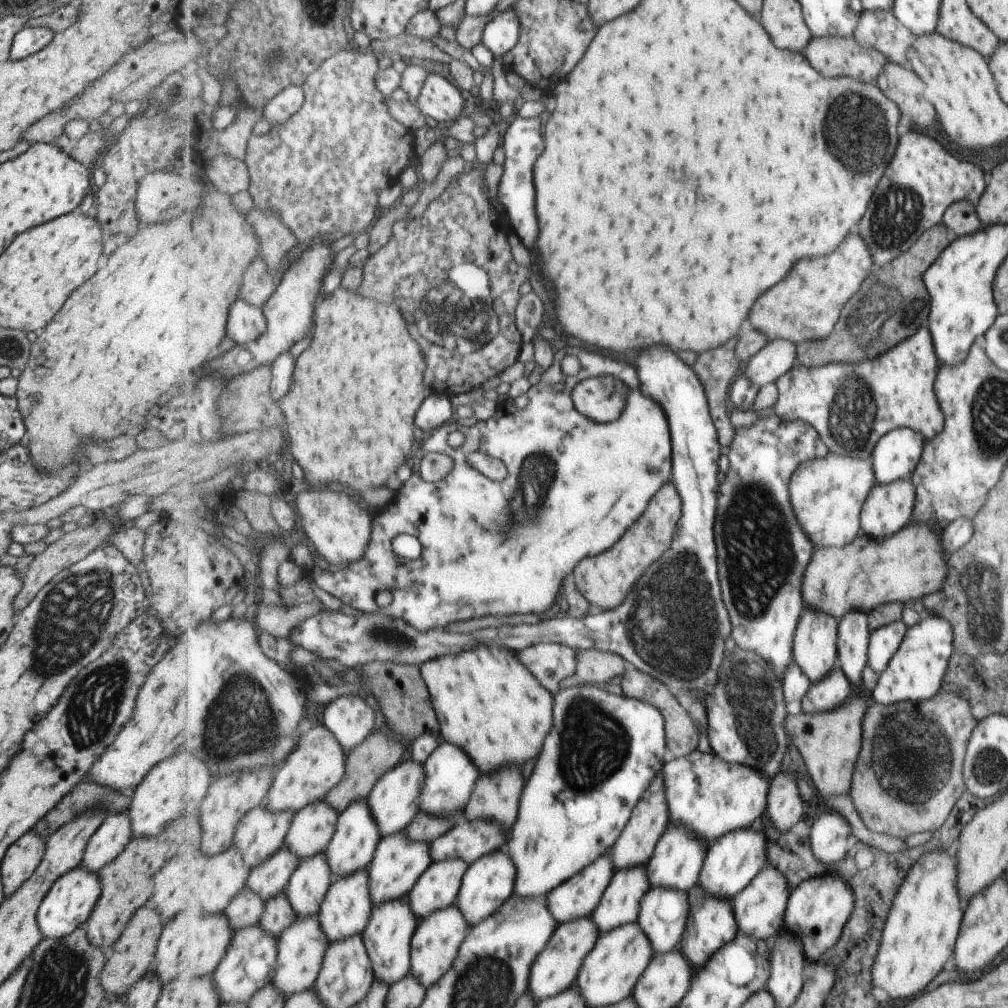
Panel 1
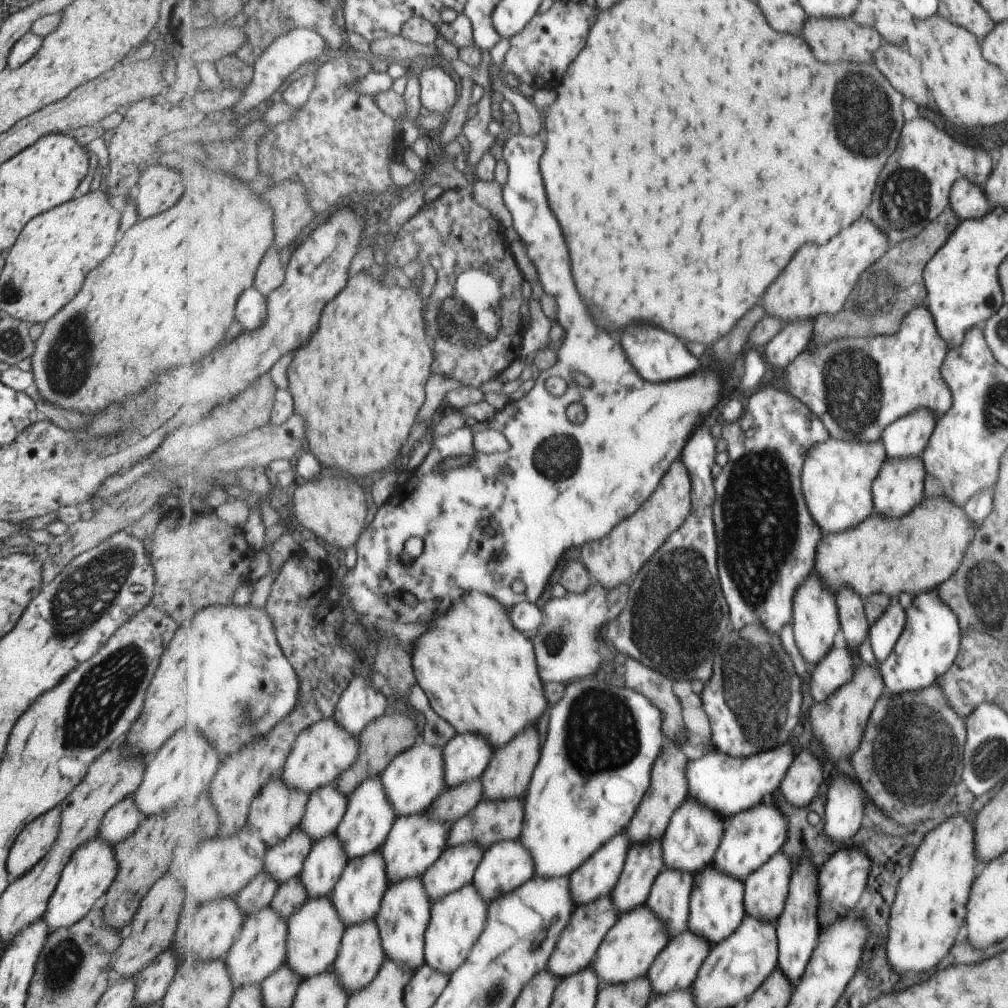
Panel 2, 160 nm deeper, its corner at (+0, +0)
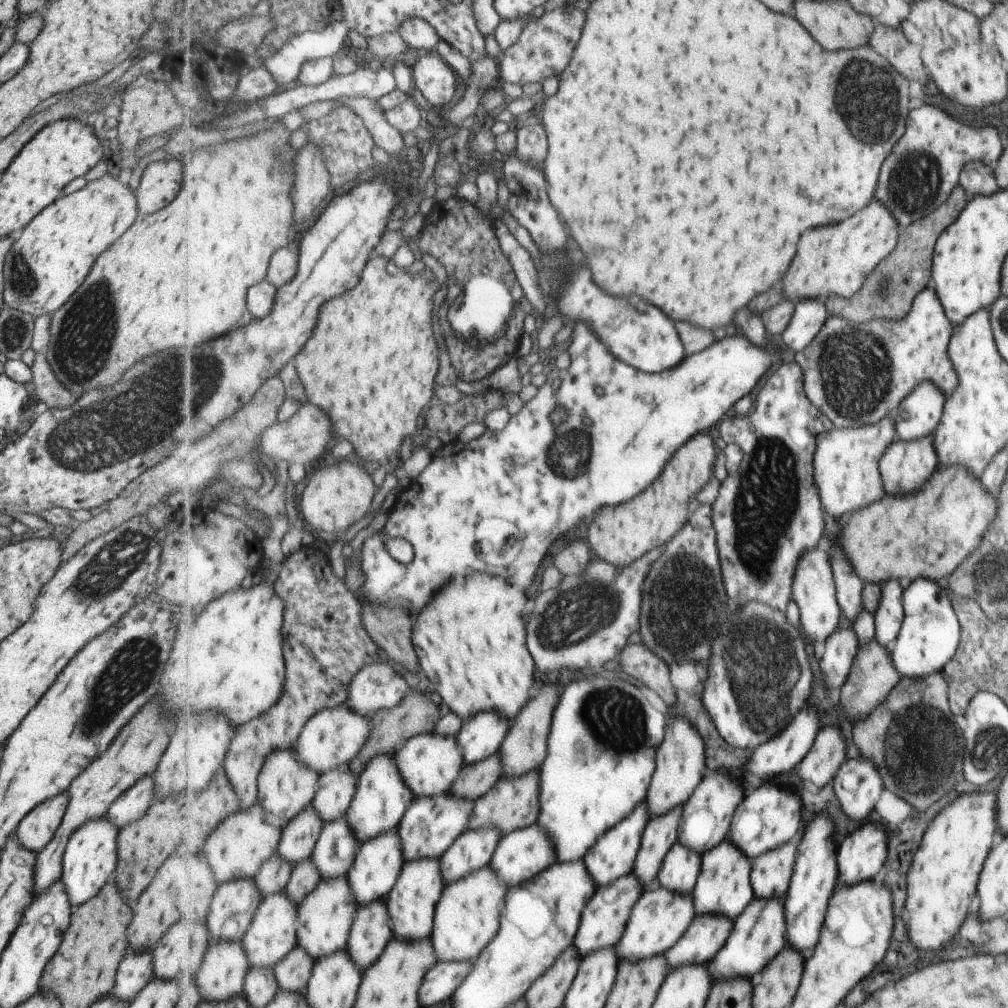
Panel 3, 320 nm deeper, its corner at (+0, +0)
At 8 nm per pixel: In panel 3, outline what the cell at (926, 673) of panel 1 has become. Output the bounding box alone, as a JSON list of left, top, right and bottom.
[889,579,959,679]

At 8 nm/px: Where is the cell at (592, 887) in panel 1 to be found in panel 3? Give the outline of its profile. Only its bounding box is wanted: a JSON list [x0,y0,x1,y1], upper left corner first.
[584,800,650,887]

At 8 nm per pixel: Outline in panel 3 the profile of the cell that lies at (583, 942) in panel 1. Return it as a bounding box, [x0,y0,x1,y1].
[574,870,647,958]

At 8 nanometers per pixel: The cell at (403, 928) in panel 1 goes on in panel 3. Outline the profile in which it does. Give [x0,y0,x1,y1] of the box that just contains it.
[387,859,446,941]

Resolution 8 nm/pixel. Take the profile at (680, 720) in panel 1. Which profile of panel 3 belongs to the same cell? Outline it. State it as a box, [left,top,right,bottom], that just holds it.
[619,643,677,706]

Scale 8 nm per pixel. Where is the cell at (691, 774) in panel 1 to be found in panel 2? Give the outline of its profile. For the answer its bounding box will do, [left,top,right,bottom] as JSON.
[687,740,799,820]

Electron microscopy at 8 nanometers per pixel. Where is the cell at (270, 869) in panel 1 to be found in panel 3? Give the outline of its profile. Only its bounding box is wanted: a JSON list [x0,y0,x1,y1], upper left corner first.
[277,805,323,866]

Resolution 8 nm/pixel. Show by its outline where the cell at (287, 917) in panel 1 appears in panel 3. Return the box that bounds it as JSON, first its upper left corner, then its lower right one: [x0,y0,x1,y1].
[285,857,322,904]

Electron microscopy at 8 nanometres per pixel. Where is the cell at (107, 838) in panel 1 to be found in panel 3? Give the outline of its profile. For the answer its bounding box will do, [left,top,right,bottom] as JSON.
[105,775,154,830]

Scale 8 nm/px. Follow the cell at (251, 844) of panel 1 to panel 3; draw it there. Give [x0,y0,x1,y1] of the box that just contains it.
[258,748,320,830]

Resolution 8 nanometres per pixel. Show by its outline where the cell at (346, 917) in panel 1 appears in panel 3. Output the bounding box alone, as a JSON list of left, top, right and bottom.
[347,827,405,906]

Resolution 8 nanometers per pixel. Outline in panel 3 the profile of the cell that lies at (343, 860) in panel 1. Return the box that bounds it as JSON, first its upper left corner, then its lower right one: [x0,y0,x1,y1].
[346,753,414,843]

